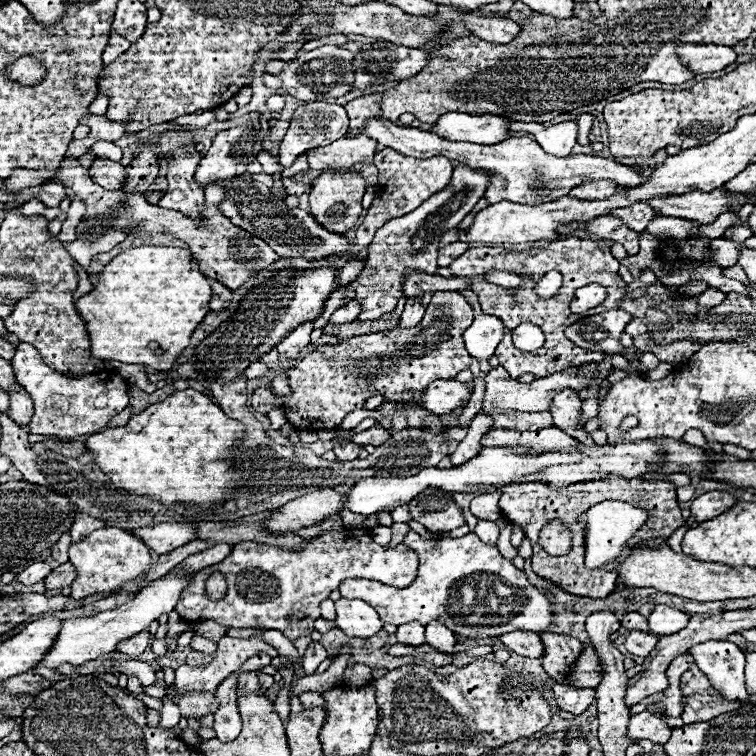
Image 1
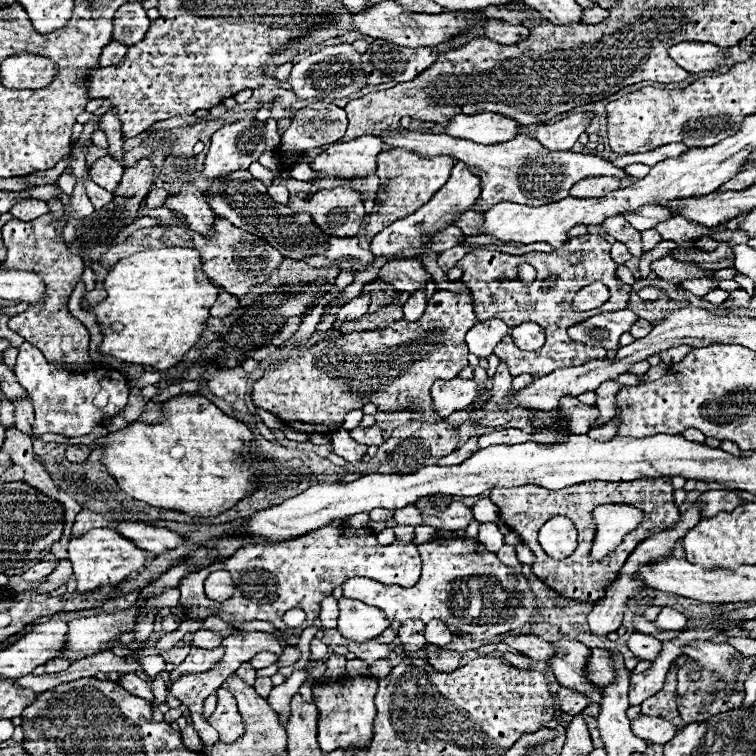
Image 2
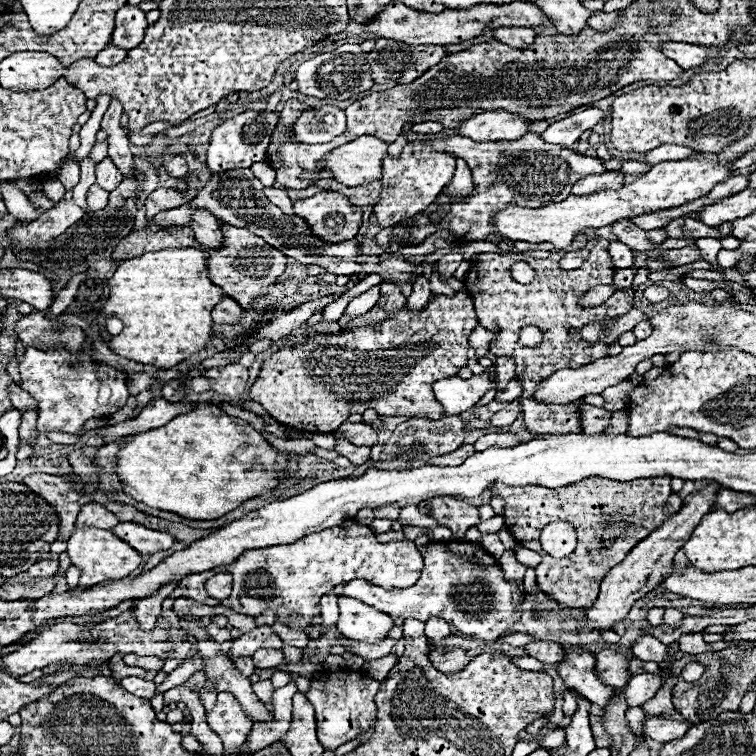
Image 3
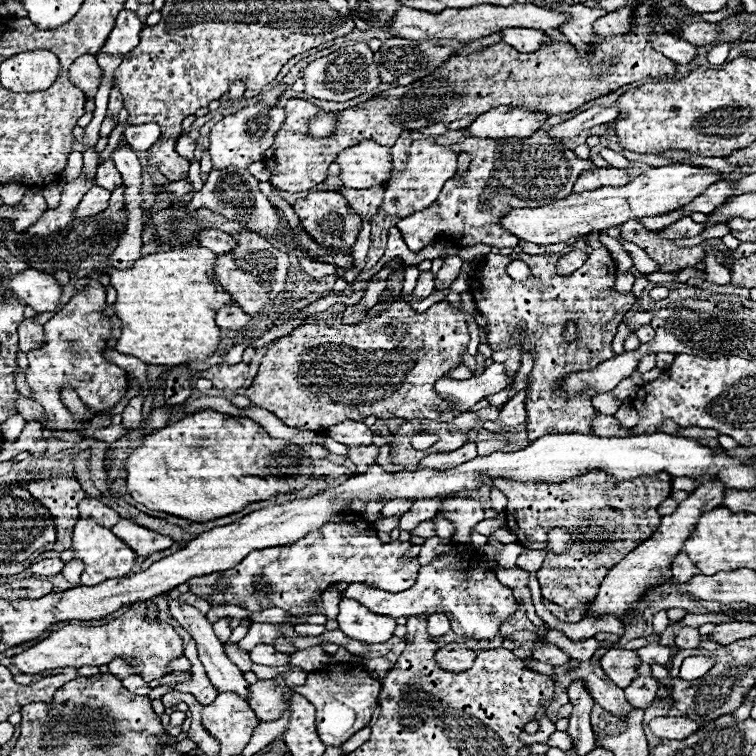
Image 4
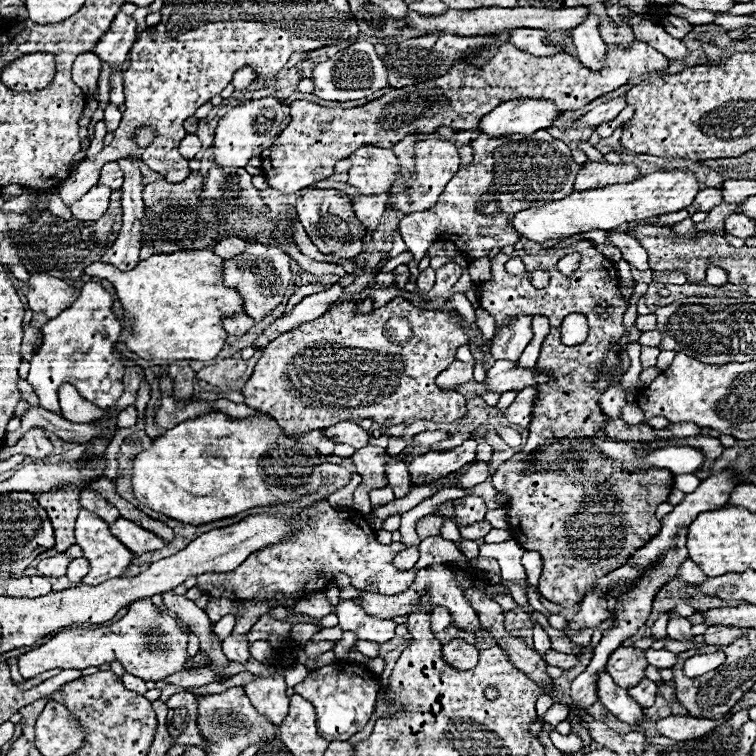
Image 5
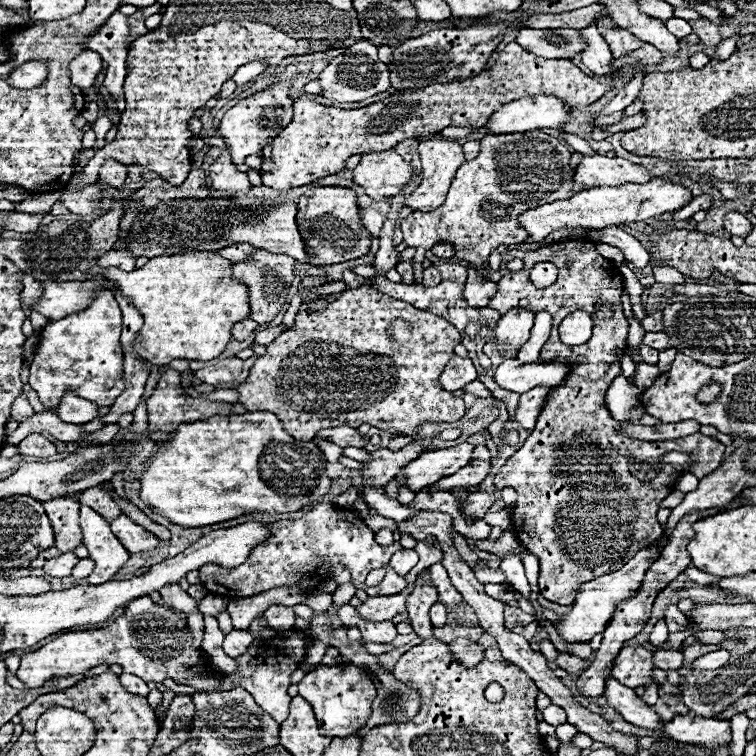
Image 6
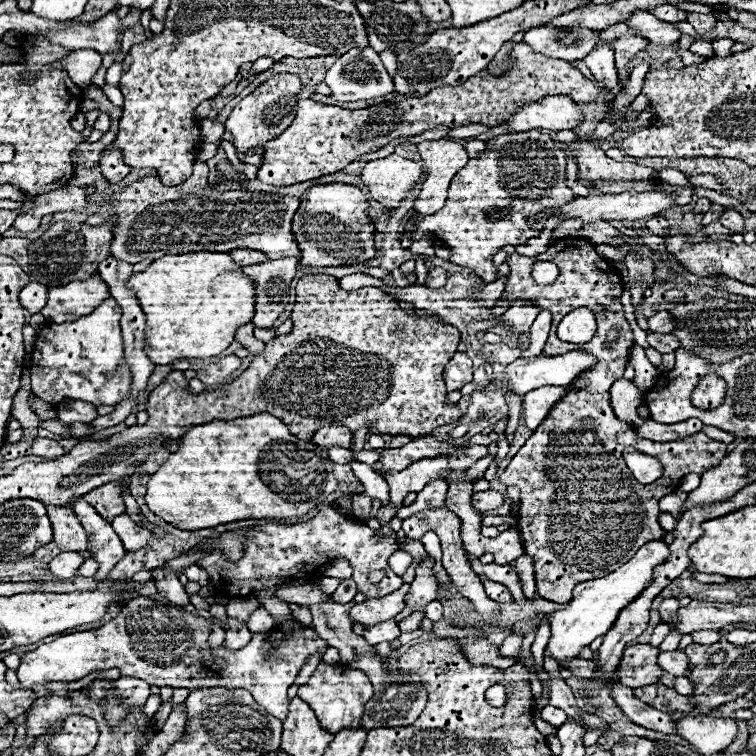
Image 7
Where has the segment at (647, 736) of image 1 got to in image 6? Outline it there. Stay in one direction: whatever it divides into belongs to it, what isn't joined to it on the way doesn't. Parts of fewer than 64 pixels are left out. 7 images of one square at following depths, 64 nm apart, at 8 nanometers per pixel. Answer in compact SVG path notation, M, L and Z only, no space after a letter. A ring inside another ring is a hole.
M674 716L670 722L664 722L664 734L676 742L698 744L708 750L730 740L730 722L716 718L700 716Z

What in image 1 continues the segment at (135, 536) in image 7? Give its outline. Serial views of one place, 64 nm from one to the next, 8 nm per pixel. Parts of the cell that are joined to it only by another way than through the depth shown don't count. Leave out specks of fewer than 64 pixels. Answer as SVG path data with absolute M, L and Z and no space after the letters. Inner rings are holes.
M166 522L158 526L146 526L146 528L136 528L132 530L138 538L144 538L144 544L158 552L166 554L172 552L192 540L196 540L196 524L192 522Z

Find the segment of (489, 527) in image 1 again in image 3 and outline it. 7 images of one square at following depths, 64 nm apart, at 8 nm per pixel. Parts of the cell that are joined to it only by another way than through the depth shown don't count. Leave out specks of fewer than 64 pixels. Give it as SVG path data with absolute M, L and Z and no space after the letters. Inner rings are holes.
M490 532L490 534L482 534L482 542L480 542L482 546L484 546L484 550L488 550L492 556L496 556L496 558L500 558L500 554L506 550L504 548L504 544L500 542L500 536L498 536L498 532Z

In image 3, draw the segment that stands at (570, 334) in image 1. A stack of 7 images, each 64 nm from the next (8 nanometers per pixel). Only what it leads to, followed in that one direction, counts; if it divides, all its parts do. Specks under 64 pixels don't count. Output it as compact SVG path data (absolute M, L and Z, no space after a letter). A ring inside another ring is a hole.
M628 310L624 312L622 316L616 316L616 318L610 318L610 320L604 320L604 322L590 322L588 326L584 328L572 328L570 334L572 336L580 336L582 340L586 342L604 342L604 344L612 344L622 332L628 332L632 330L632 326L636 326L636 322L642 322L646 320L648 316L640 310Z

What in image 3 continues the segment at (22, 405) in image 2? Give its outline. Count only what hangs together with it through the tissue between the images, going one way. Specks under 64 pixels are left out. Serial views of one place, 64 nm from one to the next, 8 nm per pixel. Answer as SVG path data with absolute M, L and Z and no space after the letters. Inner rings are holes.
M28 408L28 410L24 410L22 412L22 422L20 422L20 438L22 440L26 440L30 446L34 446L36 444L36 418L38 418L38 414L36 414L36 410L32 410L32 408Z

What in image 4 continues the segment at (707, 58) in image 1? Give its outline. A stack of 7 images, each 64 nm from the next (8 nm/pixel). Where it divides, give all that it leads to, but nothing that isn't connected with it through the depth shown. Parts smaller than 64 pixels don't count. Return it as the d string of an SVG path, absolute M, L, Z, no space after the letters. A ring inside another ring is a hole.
M652 34L653 48L677 64L687 64L697 57L697 48L685 40L670 38L669 34Z

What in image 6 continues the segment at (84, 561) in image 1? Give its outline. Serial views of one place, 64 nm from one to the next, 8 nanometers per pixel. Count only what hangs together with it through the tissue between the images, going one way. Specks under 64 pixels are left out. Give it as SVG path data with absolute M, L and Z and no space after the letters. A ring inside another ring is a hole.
M80 504L80 528L82 544L88 550L88 558L94 560L94 570L86 578L90 584L108 582L128 562L130 552L112 534L110 524L92 508Z

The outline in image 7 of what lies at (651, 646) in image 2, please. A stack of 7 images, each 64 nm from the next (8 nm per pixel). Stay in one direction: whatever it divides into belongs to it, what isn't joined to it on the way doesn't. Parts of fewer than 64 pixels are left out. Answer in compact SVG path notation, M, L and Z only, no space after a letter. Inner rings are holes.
M672 650L672 652L660 652L658 654L658 666L672 676L688 676L688 658L684 650Z

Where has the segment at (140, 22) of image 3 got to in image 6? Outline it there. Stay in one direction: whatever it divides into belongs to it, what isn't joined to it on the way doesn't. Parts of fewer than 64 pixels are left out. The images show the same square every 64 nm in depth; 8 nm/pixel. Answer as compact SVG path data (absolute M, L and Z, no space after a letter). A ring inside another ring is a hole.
M116 12L112 18L108 18L108 24L104 24L92 38L88 38L86 46L88 50L94 50L102 56L104 62L108 62L104 86L106 92L114 100L124 100L122 84L126 76L126 54L128 54L128 36L130 36L130 24L128 16Z

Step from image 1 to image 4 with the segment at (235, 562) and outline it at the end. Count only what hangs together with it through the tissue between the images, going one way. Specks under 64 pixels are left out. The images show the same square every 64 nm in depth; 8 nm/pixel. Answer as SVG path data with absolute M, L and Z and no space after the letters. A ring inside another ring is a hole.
M364 520L354 522L328 522L320 530L310 532L290 546L274 546L268 550L250 552L234 570L206 574L190 580L190 592L210 604L234 604L248 612L260 612L264 608L282 608L290 616L310 616L310 606L322 592L338 582L364 582L372 588L400 592L412 588L416 582L420 564L418 558L406 560L410 542L382 544L376 530ZM218 578L230 580L230 590L218 594L210 584Z

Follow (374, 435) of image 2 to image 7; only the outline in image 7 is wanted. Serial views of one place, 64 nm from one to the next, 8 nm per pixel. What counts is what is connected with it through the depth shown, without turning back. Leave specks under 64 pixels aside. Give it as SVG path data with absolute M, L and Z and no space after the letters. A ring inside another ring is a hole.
M328 426L328 428L320 428L312 442L322 446L322 448L328 448L328 446L342 446L342 448L350 448L352 444L352 432L346 428L346 426Z

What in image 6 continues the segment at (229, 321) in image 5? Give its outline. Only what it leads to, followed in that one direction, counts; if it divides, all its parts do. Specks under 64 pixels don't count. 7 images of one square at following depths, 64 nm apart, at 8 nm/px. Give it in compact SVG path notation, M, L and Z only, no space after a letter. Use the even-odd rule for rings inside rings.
M244 318L244 320L240 320L240 322L236 322L234 326L232 326L232 336L236 338L236 340L246 340L254 330L256 330L256 322L252 322L250 318Z

